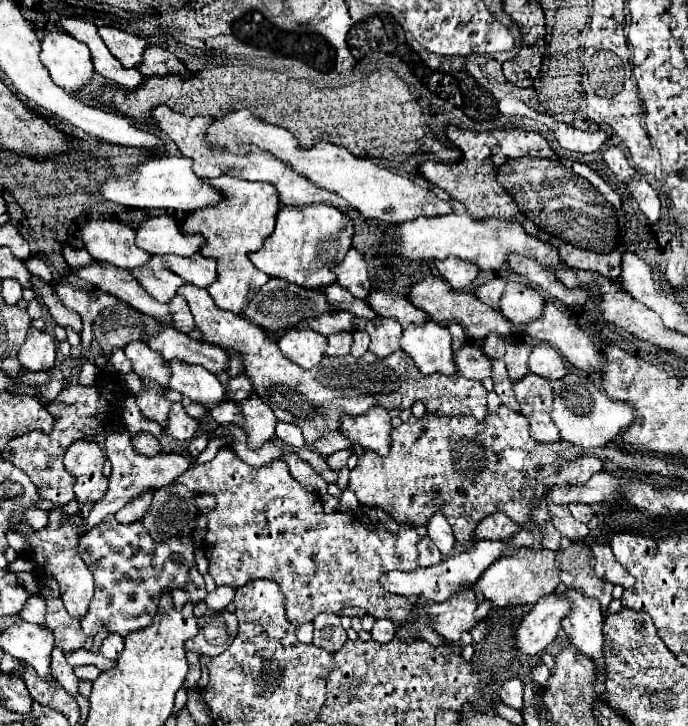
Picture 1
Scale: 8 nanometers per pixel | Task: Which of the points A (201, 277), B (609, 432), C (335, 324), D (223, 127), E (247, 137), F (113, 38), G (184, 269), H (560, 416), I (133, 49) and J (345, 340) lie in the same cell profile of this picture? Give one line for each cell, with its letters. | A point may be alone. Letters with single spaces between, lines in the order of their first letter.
A G
B H
C
D E
F I
J

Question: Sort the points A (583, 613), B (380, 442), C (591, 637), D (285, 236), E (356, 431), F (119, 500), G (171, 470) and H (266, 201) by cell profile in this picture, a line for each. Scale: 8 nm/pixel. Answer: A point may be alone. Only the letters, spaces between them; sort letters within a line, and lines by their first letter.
A C
B E
D
F G
H

